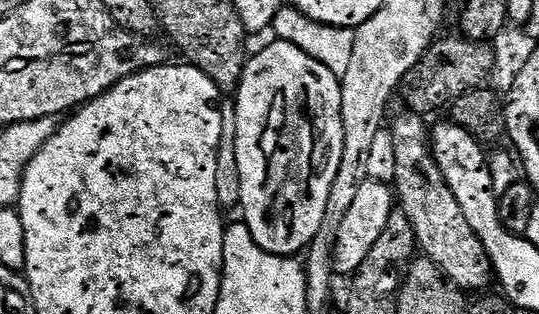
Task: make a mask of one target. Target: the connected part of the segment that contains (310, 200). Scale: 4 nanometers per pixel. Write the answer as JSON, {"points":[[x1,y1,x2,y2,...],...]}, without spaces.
{"points":[[275,39,274,44,262,48,247,59,242,69,242,81,236,89,234,100,236,112,236,161,240,170,240,211,241,219,248,226,252,238,256,238,256,246,268,250,268,254,297,257,303,250,309,249,316,238,320,226,324,222,324,210,328,210,328,194,332,194,332,182,336,182,336,174,340,170,340,162,344,154,344,122,342,121,342,86,339,77,328,70,320,62,313,60,304,50,287,40]]}

